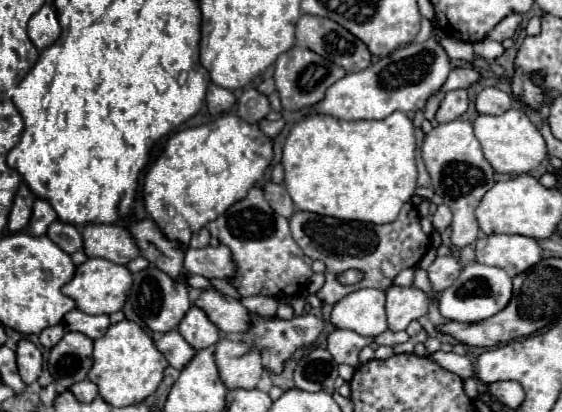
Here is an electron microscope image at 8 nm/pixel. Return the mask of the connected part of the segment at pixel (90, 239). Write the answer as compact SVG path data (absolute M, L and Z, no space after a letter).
M84 225L80 233L84 241L82 251L88 257L102 257L112 263L126 265L140 255L132 235L120 225Z

